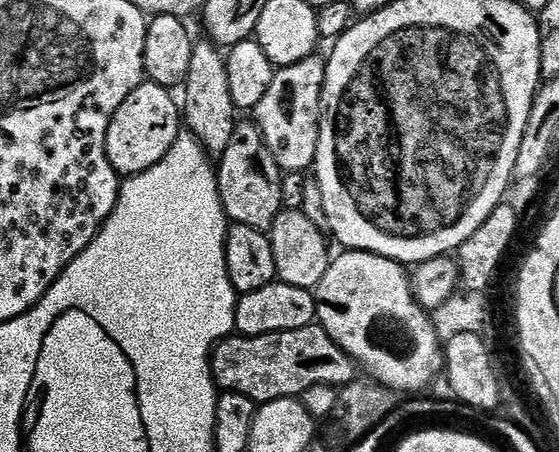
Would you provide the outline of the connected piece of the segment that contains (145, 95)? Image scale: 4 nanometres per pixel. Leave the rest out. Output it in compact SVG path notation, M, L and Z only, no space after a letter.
M145 81L122 101L118 113L110 121L110 129L106 133L106 153L110 157L110 165L121 177L131 177L146 173L174 145L174 141L182 134L182 107L171 90L157 83Z

